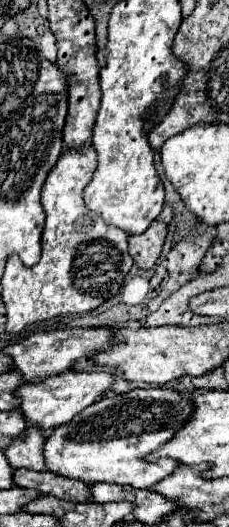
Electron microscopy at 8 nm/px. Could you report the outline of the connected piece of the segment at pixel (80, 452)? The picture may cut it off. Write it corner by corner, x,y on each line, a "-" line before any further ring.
136,388
126,394
108,392
100,402
88,406
68,424
58,426
44,444
48,470
54,474
76,478
88,484
110,482
128,484
132,488
154,488
170,476
182,462
164,458
154,464
146,462
150,452
160,450
184,424
192,418
194,404
178,390
170,388

